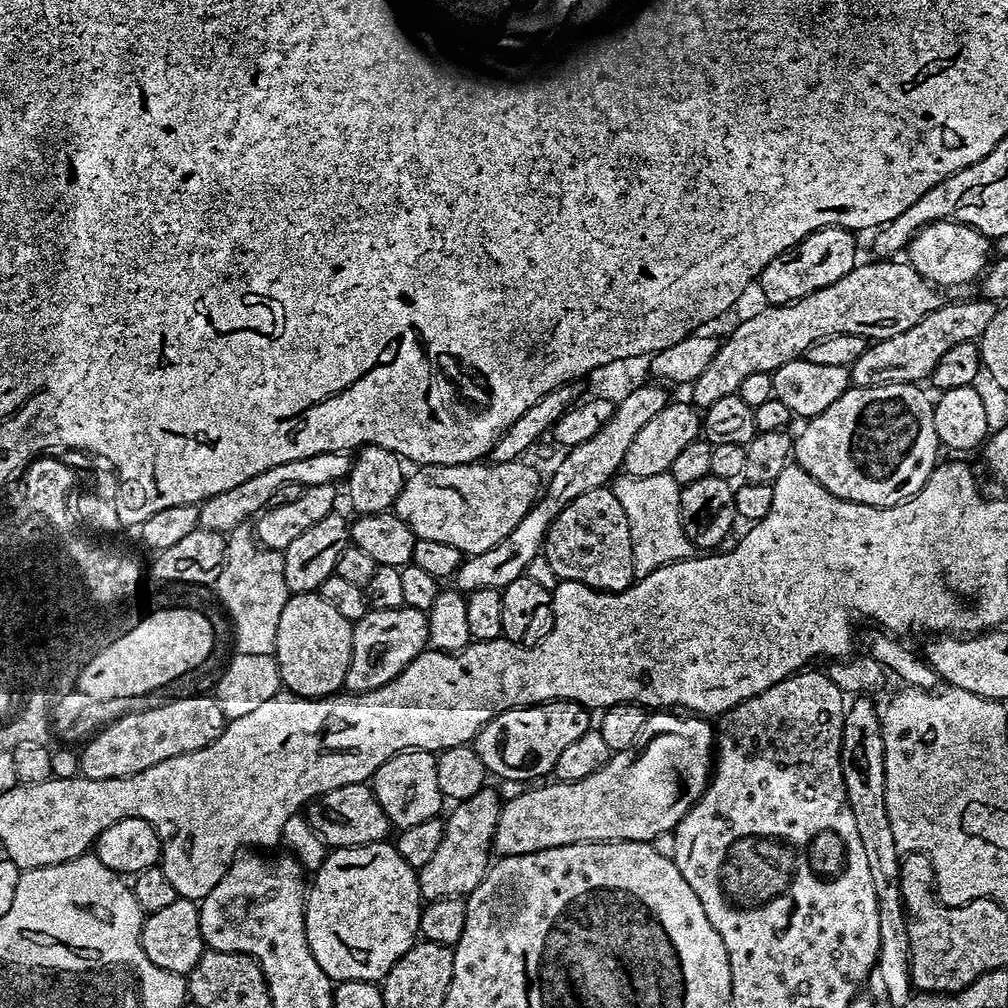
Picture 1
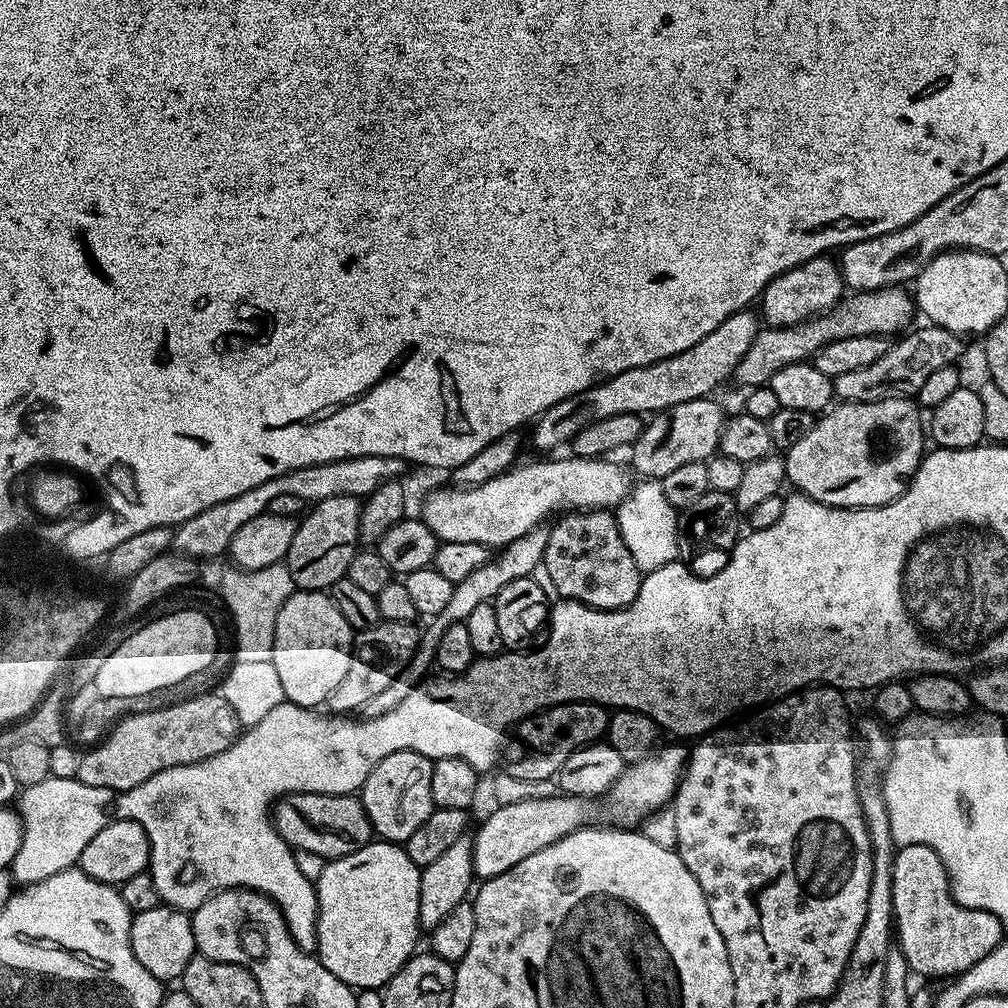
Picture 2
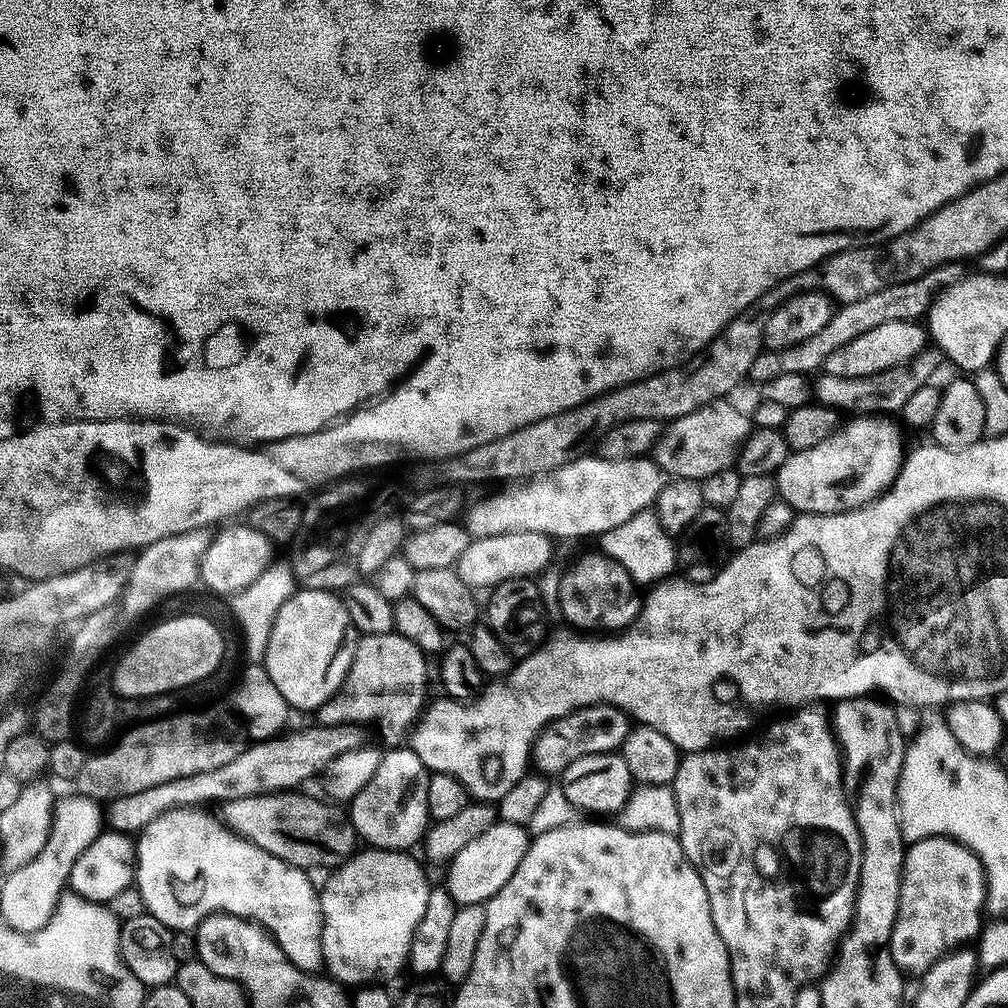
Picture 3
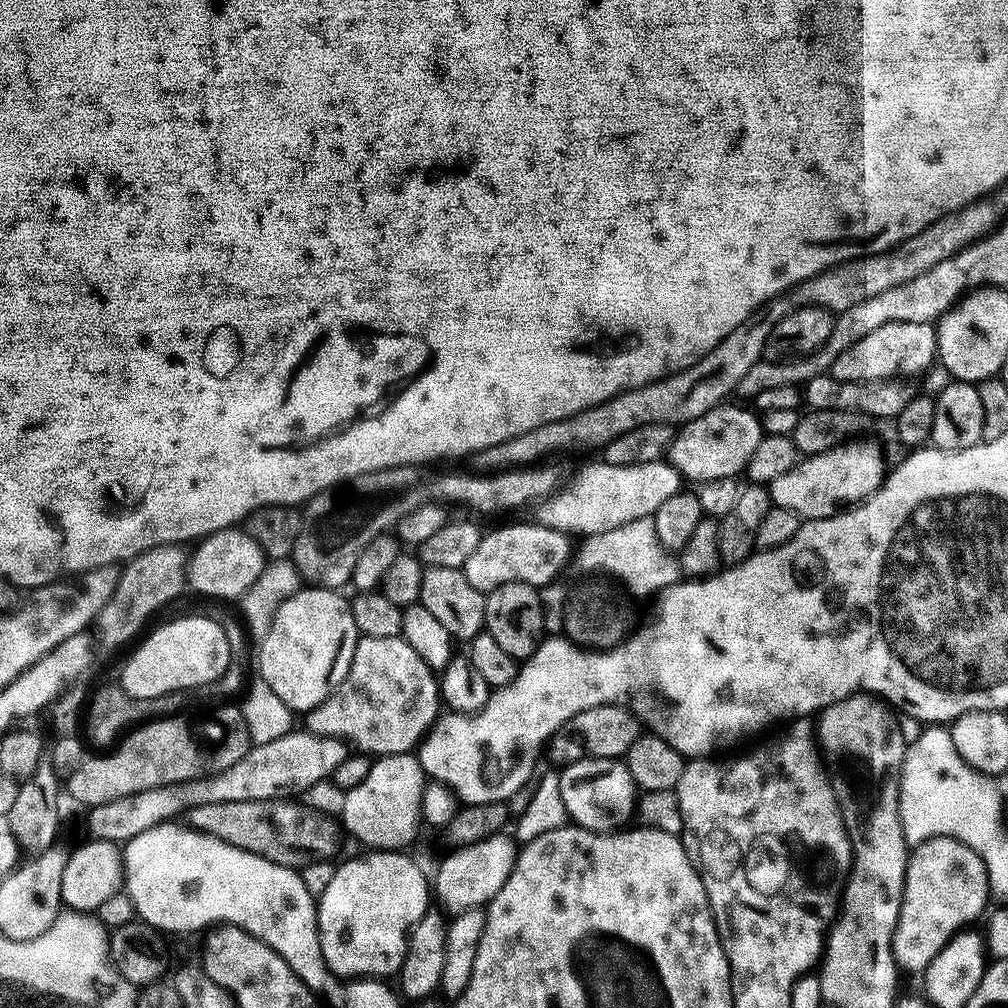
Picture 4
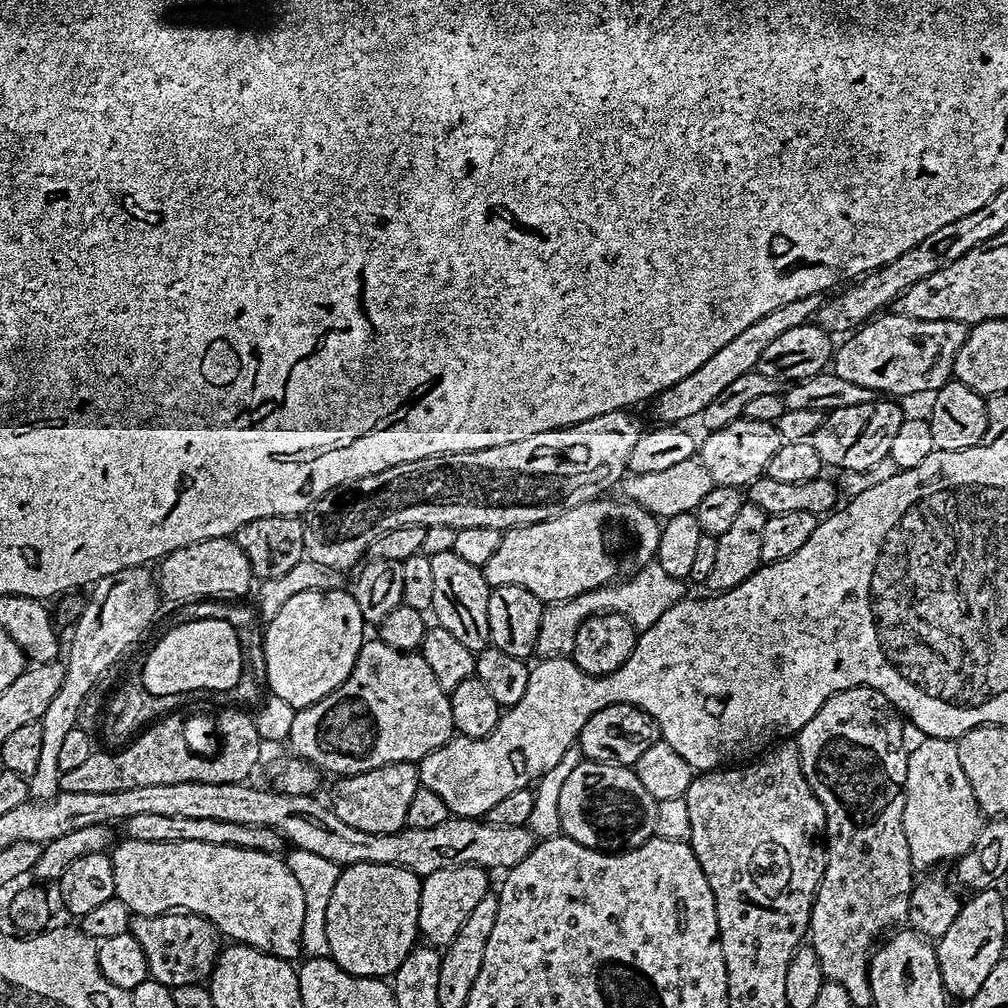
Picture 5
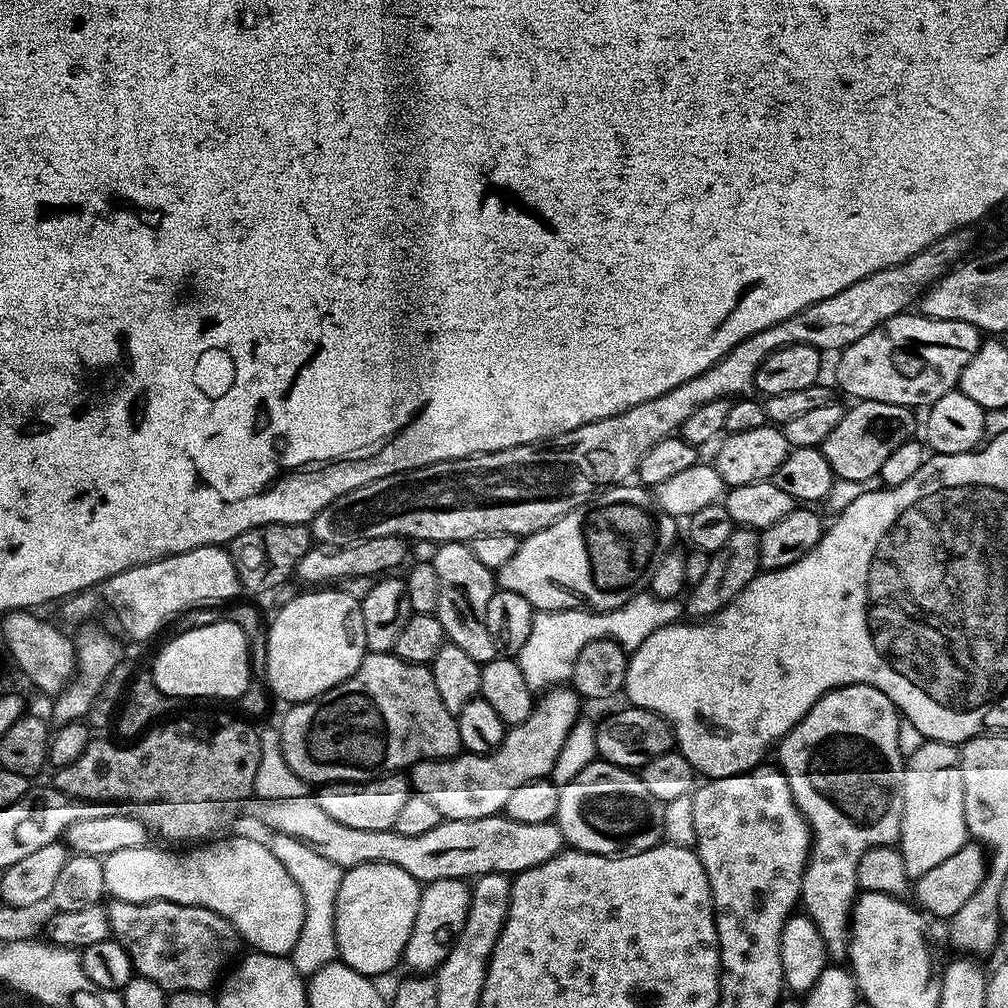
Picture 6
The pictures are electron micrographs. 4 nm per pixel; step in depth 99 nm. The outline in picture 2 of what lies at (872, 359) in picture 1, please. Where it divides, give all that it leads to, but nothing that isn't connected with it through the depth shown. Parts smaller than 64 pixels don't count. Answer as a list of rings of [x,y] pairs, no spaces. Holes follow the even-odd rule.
[[[935,326],[927,327],[901,335],[897,339],[901,340],[888,347],[878,362],[870,362],[870,366],[862,366],[862,370],[849,370],[834,377],[832,391],[835,399],[846,404],[861,404],[891,396],[915,397],[922,382],[926,382],[934,370],[942,370],[942,366],[947,364],[955,365],[966,347],[965,341],[955,332]]]

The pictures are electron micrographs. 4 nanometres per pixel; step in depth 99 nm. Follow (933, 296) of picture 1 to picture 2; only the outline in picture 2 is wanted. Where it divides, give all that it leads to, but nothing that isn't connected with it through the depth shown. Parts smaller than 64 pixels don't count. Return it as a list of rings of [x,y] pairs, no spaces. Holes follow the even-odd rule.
[[[897,286],[879,288],[873,292],[852,292],[847,298],[841,299],[835,307],[811,320],[802,321],[801,324],[790,325],[788,328],[761,327],[753,345],[738,362],[734,373],[735,383],[751,389],[767,385],[774,378],[774,374],[782,370],[782,366],[807,361],[815,357],[824,345],[835,340],[851,336],[888,338],[891,337],[891,332],[903,333],[909,327],[907,324],[911,322],[912,312],[914,313],[913,297],[909,293],[907,296],[904,291],[903,287]]]

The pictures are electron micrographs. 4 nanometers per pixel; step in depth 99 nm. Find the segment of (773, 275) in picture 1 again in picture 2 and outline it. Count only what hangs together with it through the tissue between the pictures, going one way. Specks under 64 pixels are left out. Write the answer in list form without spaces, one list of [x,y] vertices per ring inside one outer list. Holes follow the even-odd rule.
[[[827,255],[816,256],[767,284],[760,295],[760,314],[767,327],[788,328],[790,325],[801,324],[802,321],[811,320],[840,302],[845,295],[846,285],[837,261],[830,259],[832,258]]]

